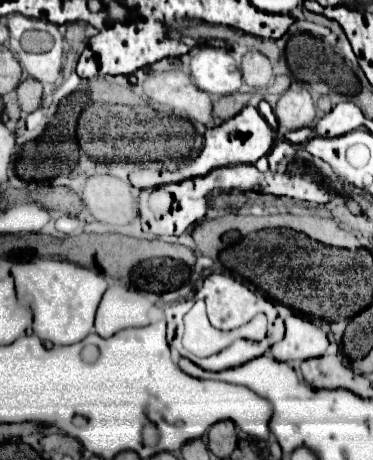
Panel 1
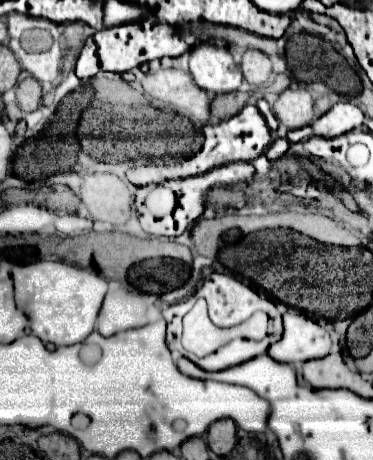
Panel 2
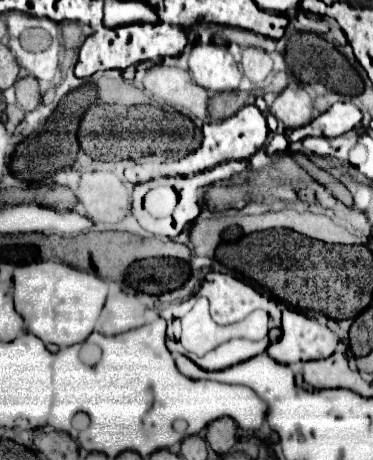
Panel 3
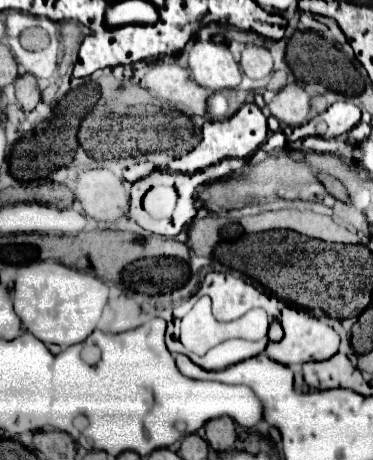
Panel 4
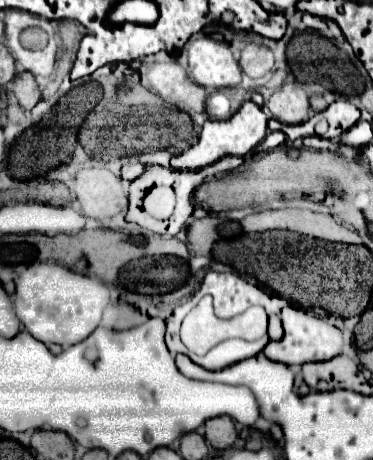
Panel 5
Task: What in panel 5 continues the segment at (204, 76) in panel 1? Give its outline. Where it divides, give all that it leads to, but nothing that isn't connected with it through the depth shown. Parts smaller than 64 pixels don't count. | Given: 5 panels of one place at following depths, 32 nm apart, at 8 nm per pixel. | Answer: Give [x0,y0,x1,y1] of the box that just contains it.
[186,34,242,88]

